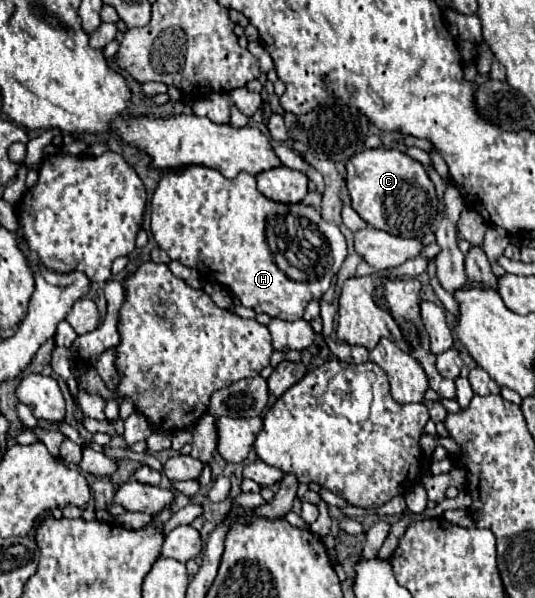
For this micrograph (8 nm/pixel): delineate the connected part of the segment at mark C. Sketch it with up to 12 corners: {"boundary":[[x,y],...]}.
{"boundary":[[396,149],[346,163],[354,211],[422,237],[438,215],[424,167]]}

